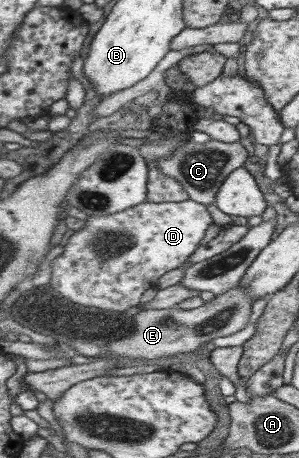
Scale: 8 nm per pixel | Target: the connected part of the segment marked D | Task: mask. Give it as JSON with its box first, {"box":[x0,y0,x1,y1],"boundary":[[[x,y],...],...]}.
{"box":[49,199,211,312],"boundary":[[[191,199],[178,203],[147,201],[117,214],[91,216],[85,228],[69,238],[65,252],[52,260],[49,284],[81,306],[124,312],[139,305],[141,296],[148,288],[155,288],[165,272],[187,261],[211,224],[207,205]]]}

